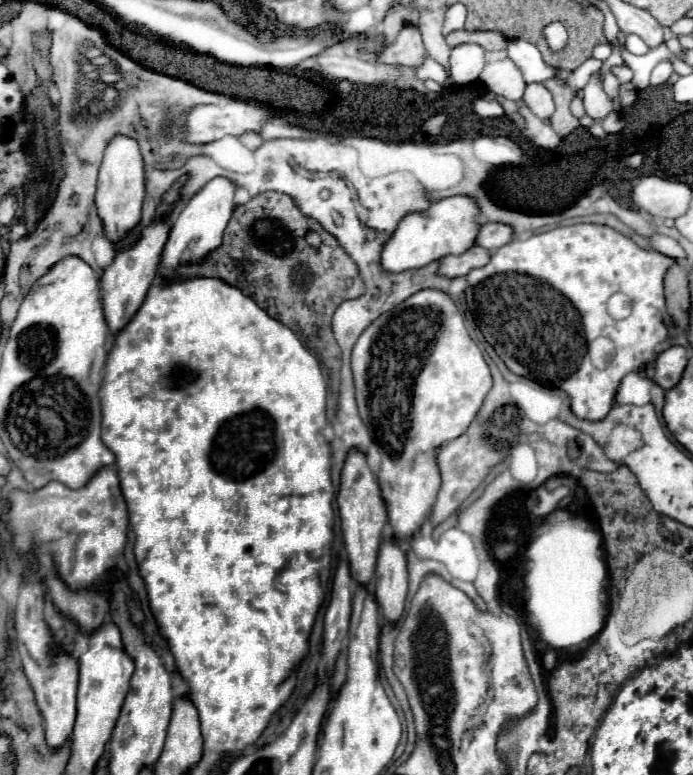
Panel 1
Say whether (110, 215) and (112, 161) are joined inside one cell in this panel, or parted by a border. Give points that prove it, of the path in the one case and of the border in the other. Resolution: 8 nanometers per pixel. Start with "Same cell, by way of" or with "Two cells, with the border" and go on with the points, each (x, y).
Same cell, by way of (114, 198)

